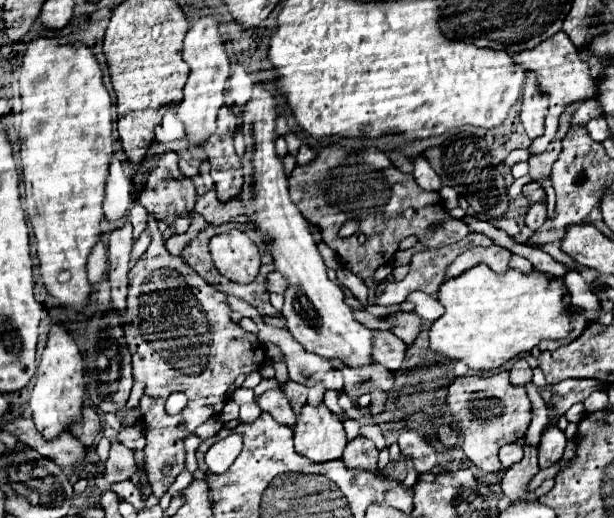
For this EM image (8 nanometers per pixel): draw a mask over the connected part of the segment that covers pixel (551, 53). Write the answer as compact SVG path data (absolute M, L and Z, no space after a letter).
M558 32L552 38L540 42L536 48L532 50L524 50L520 54L514 54L514 60L518 64L522 64L524 70L534 70L538 74L538 86L550 96L550 106L548 106L548 116L546 116L546 128L544 134L538 136L530 148L531 154L540 154L548 148L548 144L554 140L556 136L556 128L558 128L558 118L562 114L562 110L566 106L570 106L576 100L586 100L586 98L596 98L598 96L598 88L594 78L590 76L590 68L586 62L582 62L578 58L576 46L570 42L566 32Z

